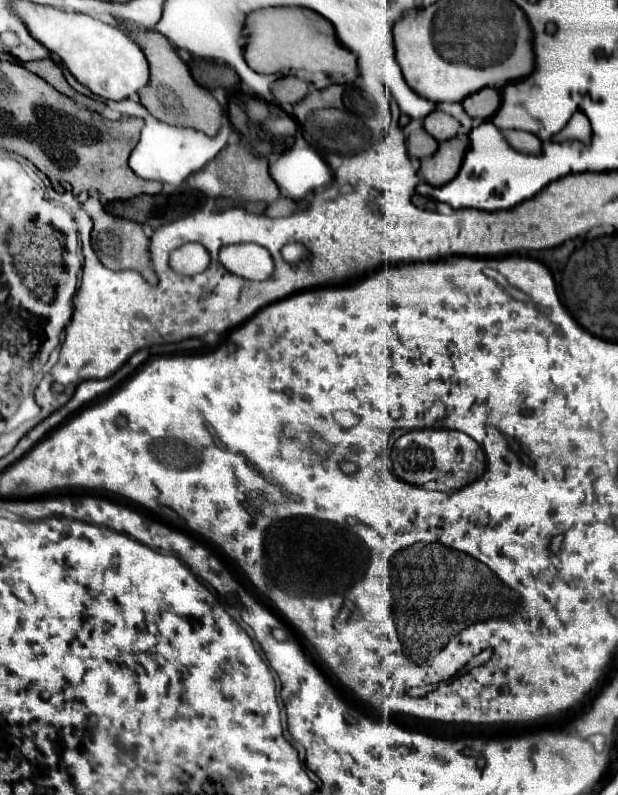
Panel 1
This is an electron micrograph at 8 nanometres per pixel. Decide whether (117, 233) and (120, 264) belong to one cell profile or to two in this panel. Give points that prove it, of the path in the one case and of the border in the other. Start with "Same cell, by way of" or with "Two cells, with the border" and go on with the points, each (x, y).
Same cell, by way of (125, 249)

